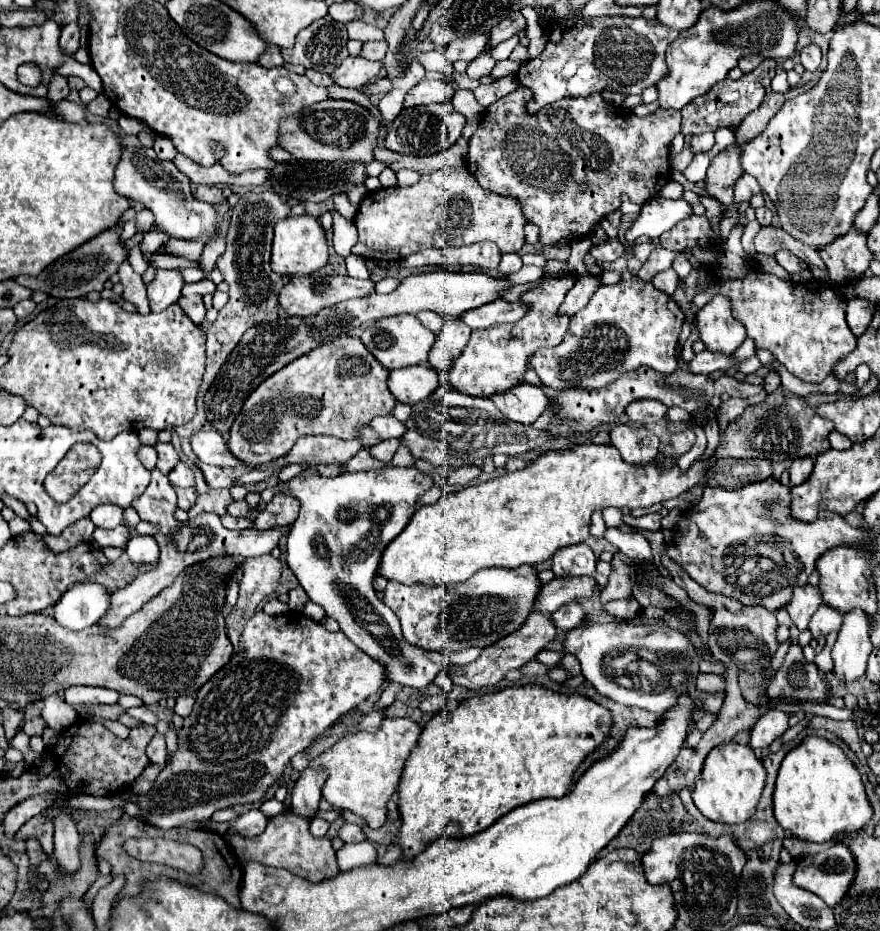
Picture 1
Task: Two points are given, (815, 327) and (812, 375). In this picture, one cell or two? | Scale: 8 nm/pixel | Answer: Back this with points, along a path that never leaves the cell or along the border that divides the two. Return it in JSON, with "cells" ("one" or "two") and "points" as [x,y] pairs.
{"cells":"one","points":[[804,350]]}

